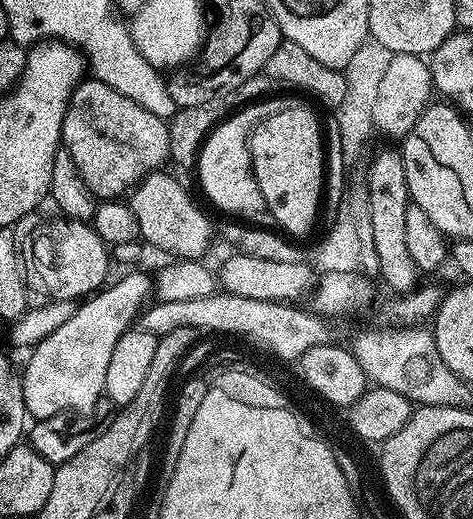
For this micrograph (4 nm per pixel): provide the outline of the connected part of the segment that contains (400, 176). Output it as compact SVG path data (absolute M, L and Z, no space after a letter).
M398 149L381 151L367 170L365 185L369 191L370 223L373 224L373 243L379 261L378 277L383 278L389 289L396 290L396 295L409 294L416 289L421 271L413 264L413 256L409 256L405 241L405 212L411 202L411 194L405 184L402 153Z

